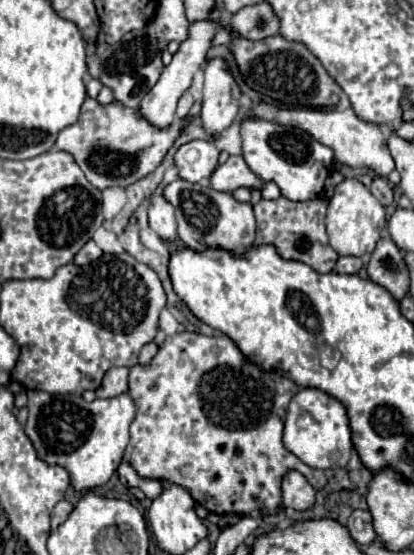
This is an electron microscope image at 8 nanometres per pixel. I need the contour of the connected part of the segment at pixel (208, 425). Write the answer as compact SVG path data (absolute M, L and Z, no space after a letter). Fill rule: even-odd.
M191 331L171 335L163 341L149 365L135 365L129 373L129 393L137 405L137 417L131 425L131 441L123 461L143 479L169 481L185 487L209 513L251 517L275 513L281 507L281 477L289 469L301 471L315 489L323 489L327 483L323 471L305 465L281 441L285 411L297 391L299 387L291 379L267 373L249 363L227 335L207 337Z

